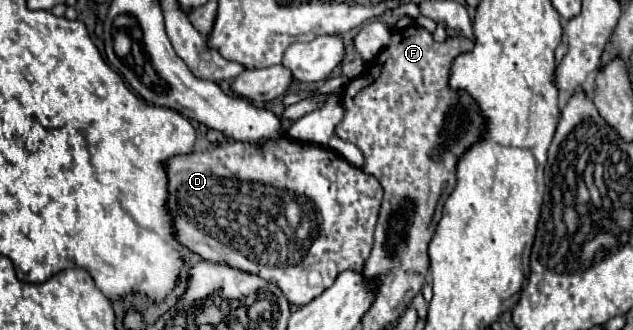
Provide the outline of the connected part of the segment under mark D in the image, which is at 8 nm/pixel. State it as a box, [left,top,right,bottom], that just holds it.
[167,139,383,307]

